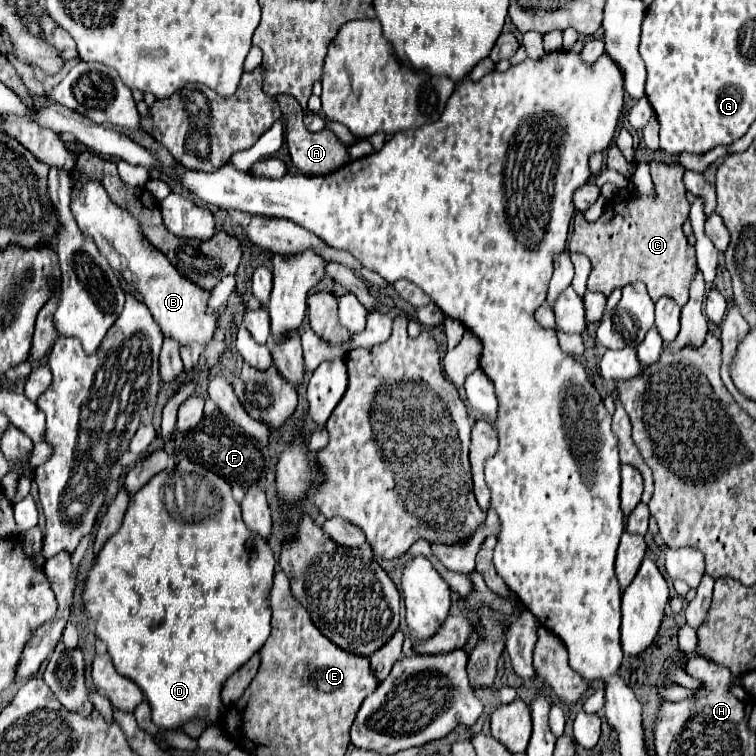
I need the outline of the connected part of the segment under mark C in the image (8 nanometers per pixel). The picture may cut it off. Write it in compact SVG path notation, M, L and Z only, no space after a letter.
M650 162L650 172L652 172L652 180L658 194L654 200L640 198L640 196L616 200L614 196L606 202L608 206L604 206L604 214L596 222L586 222L582 214L576 214L576 224L574 224L574 232L568 246L570 246L570 252L586 254L592 262L592 274L588 278L590 292L602 292L610 296L614 288L622 288L632 282L644 282L652 300L658 300L660 296L668 296L682 308L688 302L690 282L694 280L698 272L695 248L688 243L682 232L682 224L686 222L688 212L690 212L690 202L686 198L686 188L682 182L684 166L676 162Z

